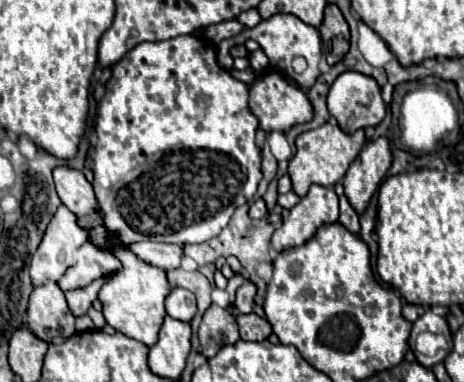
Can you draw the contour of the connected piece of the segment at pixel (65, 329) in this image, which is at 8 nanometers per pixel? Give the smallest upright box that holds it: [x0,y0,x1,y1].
[27,281,75,341]

